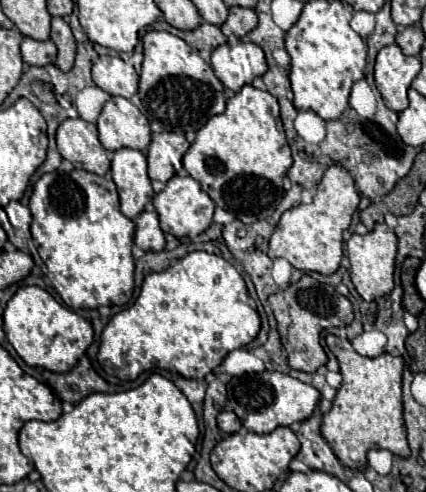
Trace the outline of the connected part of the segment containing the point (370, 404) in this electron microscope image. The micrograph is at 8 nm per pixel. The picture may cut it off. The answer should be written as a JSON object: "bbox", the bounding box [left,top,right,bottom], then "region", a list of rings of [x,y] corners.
{"bbox":[322,336,410,472],"region":[[[326,336],[328,348],[340,364],[342,386],[334,398],[332,410],[324,416],[322,434],[332,446],[338,460],[354,472],[366,468],[366,454],[372,448],[390,450],[400,458],[410,456],[406,442],[406,424],[402,410],[402,368],[400,356],[382,354],[378,358],[362,358],[346,338]]]}

